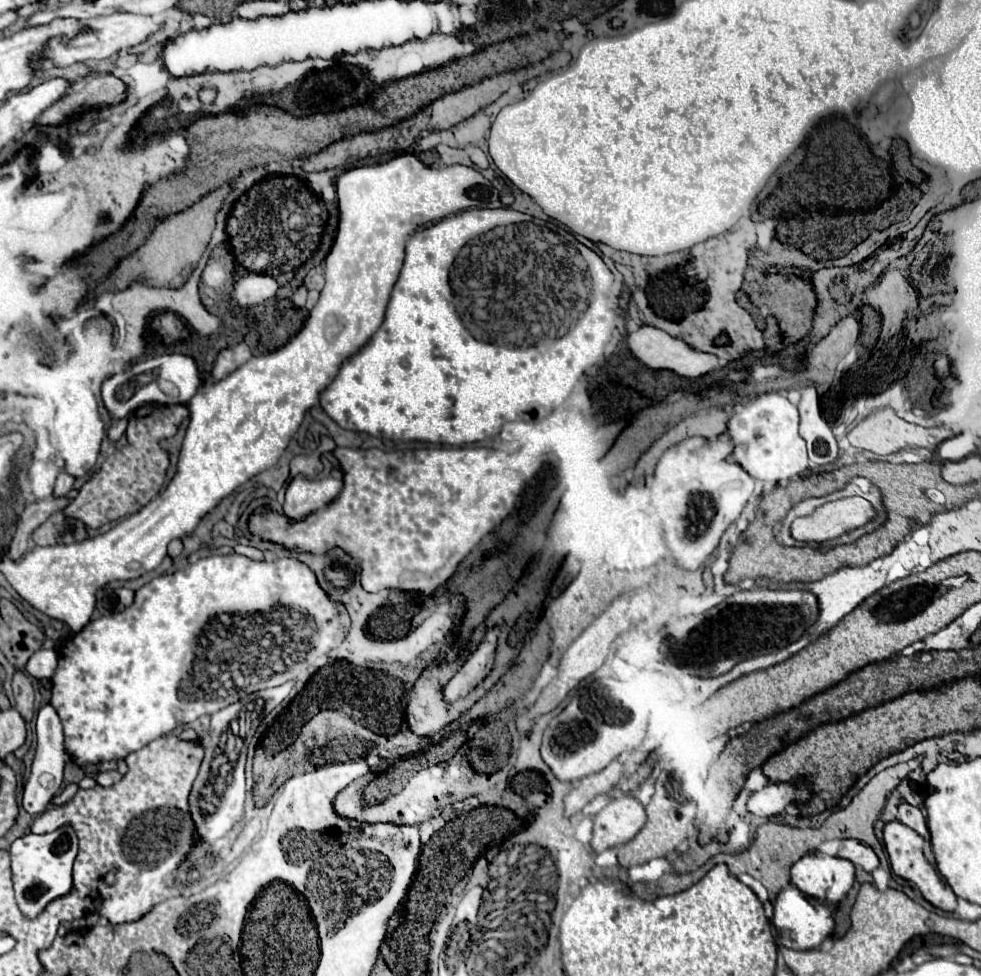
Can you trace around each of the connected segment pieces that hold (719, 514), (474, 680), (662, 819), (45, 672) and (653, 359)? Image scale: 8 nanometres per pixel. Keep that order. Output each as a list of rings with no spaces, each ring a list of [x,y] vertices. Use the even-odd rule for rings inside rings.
[[[689,437],[689,439],[681,441],[679,445],[667,449],[663,453],[663,457],[659,459],[657,467],[655,467],[655,475],[653,475],[653,483],[651,483],[651,501],[653,501],[653,507],[657,509],[657,513],[661,517],[665,543],[667,543],[669,551],[673,553],[675,563],[685,571],[697,571],[707,561],[707,557],[719,545],[721,535],[741,515],[745,503],[753,495],[755,481],[739,465],[727,463],[725,461],[727,455],[731,455],[731,443],[729,441],[717,441],[717,439],[705,441],[703,437]],[[705,495],[709,495],[709,499],[713,503],[711,515],[709,513],[705,515],[705,499],[701,499]]]
[[[497,627],[487,631],[485,639],[475,649],[475,653],[467,659],[463,669],[459,669],[455,677],[445,685],[445,699],[449,703],[465,697],[473,687],[477,687],[489,675],[495,662],[497,633],[499,633]]]
[[[667,795],[665,803],[653,803],[651,801],[647,805],[645,827],[629,843],[619,847],[619,865],[629,869],[633,865],[647,863],[647,861],[657,859],[657,857],[665,857],[669,851],[673,851],[687,837],[687,827],[693,819],[695,819],[695,805],[683,795],[679,795],[679,799],[669,799],[669,795]]]
[[[43,649],[43,651],[37,651],[29,663],[27,663],[27,673],[35,679],[51,679],[53,677],[53,671],[57,669],[57,653],[55,651],[49,651],[49,649]]]
[[[647,325],[641,327],[641,329],[635,331],[635,333],[629,333],[627,343],[629,343],[631,353],[633,353],[647,369],[669,369],[669,371],[675,371],[677,375],[687,377],[687,379],[697,379],[697,377],[709,373],[709,369],[715,369],[715,365],[717,365],[717,357],[715,357],[715,355],[697,353],[697,351],[693,351],[689,345],[685,345],[681,339],[675,339],[675,337],[671,337],[669,333],[665,333],[665,331],[661,331],[661,329],[655,329],[655,327],[647,327]]]

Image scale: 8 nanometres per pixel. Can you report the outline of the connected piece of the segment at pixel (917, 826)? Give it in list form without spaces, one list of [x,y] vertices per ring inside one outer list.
[[[901,803],[899,807],[899,813],[897,813],[897,819],[901,823],[905,823],[907,827],[911,827],[913,831],[917,831],[923,839],[929,839],[929,829],[927,829],[927,819],[925,815],[921,813],[921,809],[909,805],[909,803]]]

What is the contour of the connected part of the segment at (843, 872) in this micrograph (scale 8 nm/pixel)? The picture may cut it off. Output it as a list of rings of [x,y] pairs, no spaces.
[[[821,851],[801,857],[791,867],[791,883],[805,895],[835,907],[851,889],[855,867],[847,859],[829,857]]]

